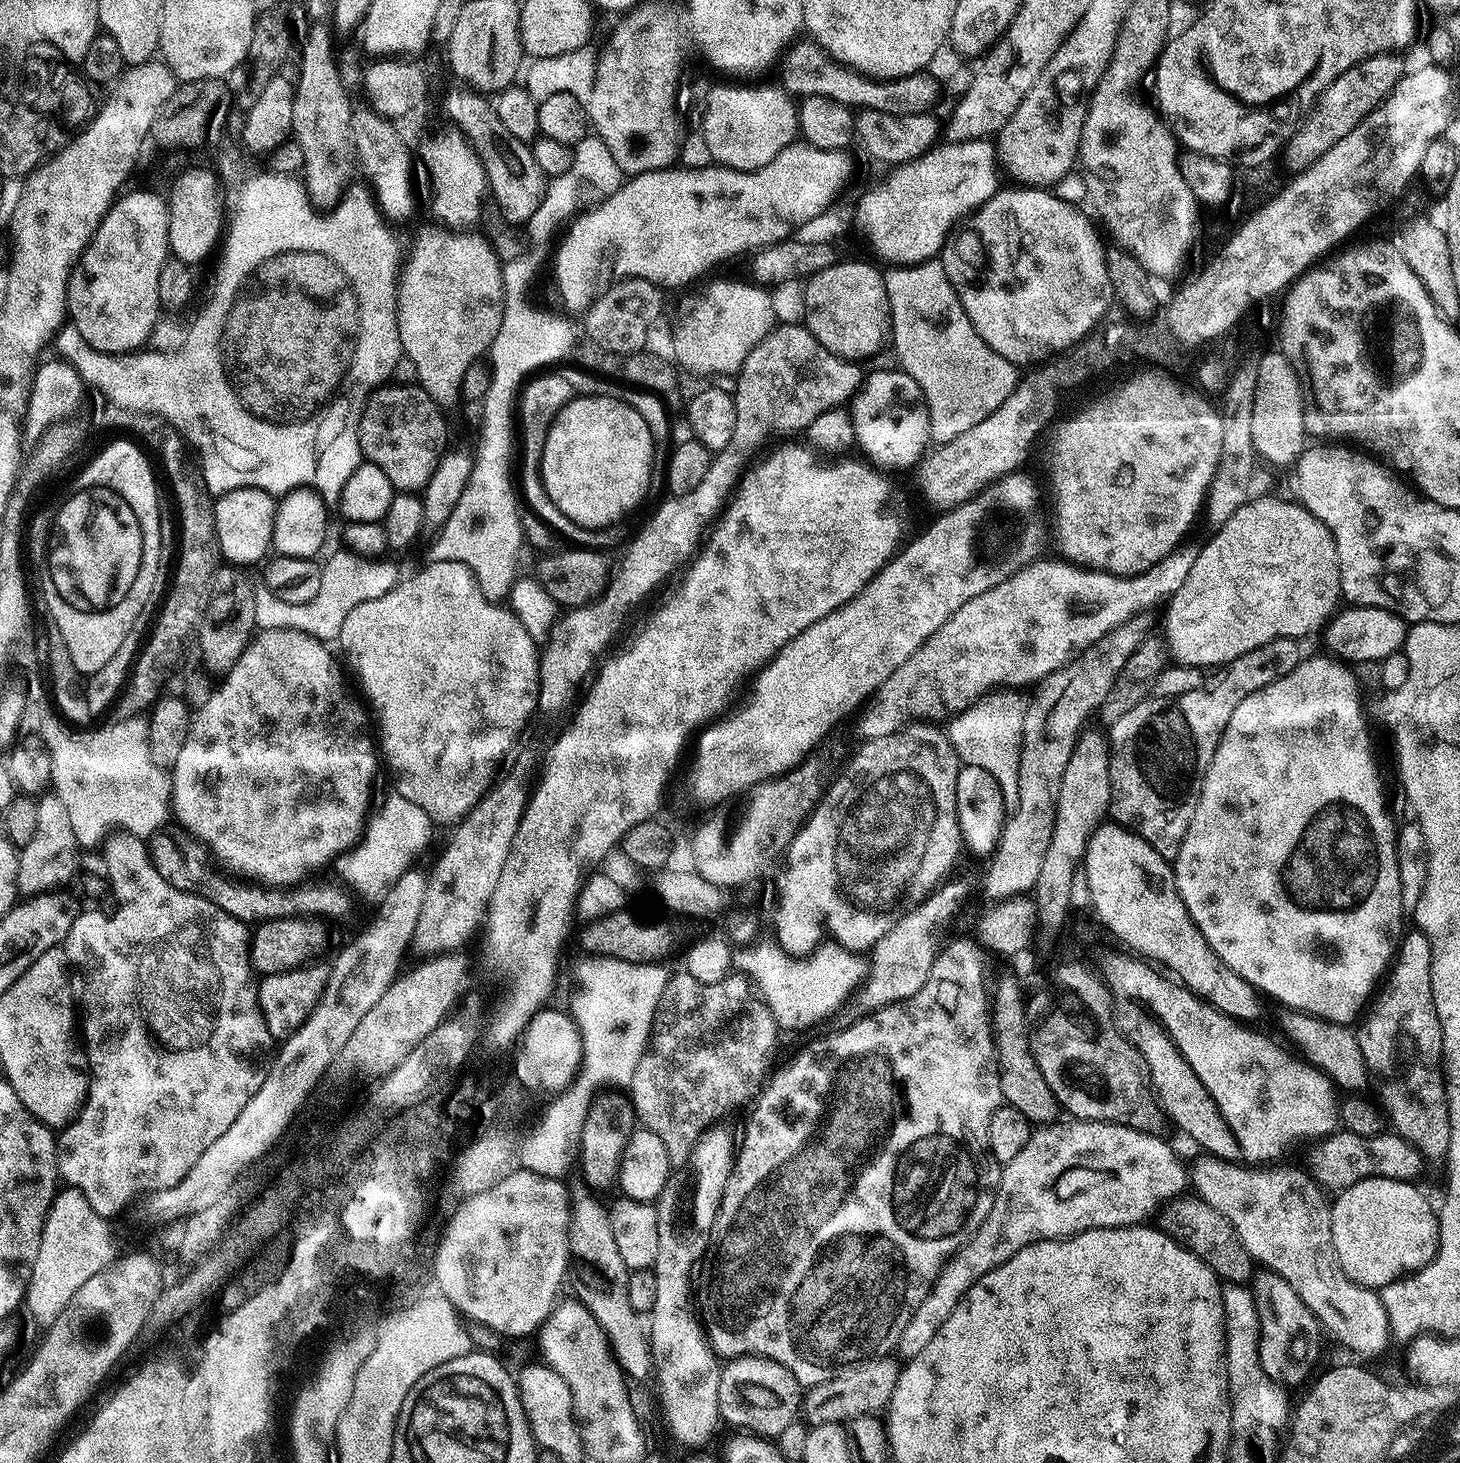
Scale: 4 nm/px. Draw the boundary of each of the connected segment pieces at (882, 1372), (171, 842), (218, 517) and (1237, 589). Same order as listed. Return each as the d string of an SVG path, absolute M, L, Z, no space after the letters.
M873 1358L836 1372L834 1378L826 1382L811 1385L803 1393L800 1402L799 1415L803 1423L808 1426L813 1424L847 1425L851 1421L859 1420L860 1417L871 1417L879 1408L880 1411L887 1409L888 1400L900 1377L900 1369L901 1365L895 1359Z
M157 835L150 844L152 860L156 863L158 874L162 874L162 878L166 878L170 886L206 898L206 902L214 902L214 906L226 910L226 914L239 920L263 922L281 920L287 916L293 918L344 916L352 908L351 898L343 892L344 888L339 883L327 884L324 880L309 879L307 882L299 882L291 886L273 886L261 882L249 882L244 878L235 880L235 875L227 876L212 865L212 862L214 863L212 852L199 840L195 838L175 840L172 836L164 835Z
M239 488L223 492L215 497L214 526L216 541L220 547L221 557L232 566L248 566L256 564L267 552L273 551L275 516L278 500L273 493L261 488Z
M1260 496L1256 500L1255 497L1249 499L1248 503L1238 510L1234 510L1234 514L1230 514L1230 518L1226 518L1226 522L1219 525L1213 532L1216 533L1213 534L1212 541L1204 549L1199 549L1196 552L1196 561L1190 566L1190 574L1186 574L1186 582L1182 582L1182 590L1178 590L1178 594L1174 594L1166 605L1166 611L1168 611L1168 617L1164 620L1164 628L1168 631L1166 638L1175 659L1177 656L1181 665L1208 670L1213 666L1229 664L1242 658L1244 654L1250 654L1252 650L1258 650L1260 646L1266 646L1266 642L1274 642L1275 640L1299 641L1300 636L1308 636L1311 632L1316 631L1319 633L1332 619L1338 608L1336 603L1341 603L1342 600L1338 550L1334 546L1331 530L1322 522L1318 522L1314 518L1314 514L1307 512L1303 504L1292 498L1279 500L1276 496Z

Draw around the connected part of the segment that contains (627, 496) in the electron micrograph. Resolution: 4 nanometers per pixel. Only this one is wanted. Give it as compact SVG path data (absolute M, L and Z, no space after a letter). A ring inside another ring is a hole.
M577 395L569 404L566 405L560 413L556 415L556 421L550 426L550 434L546 438L546 446L542 454L542 462L540 463L540 473L542 474L542 482L546 486L546 494L550 494L550 502L554 502L554 506L558 506L558 510L562 510L562 514L566 514L566 518L570 518L574 522L578 522L578 526L583 528L595 528L597 530L608 530L623 518L627 512L632 512L644 500L644 495L649 495L652 483L650 482L650 474L652 473L652 459L654 458L654 446L652 445L652 435L650 434L650 426L646 426L646 418L642 418L642 414L638 414L638 410L634 410L619 395L616 396L580 396Z

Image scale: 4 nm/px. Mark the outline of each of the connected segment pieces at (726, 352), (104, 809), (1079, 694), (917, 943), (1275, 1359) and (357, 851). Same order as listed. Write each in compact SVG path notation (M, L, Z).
M716 280L705 286L704 293L677 322L672 332L671 355L675 363L688 372L731 377L740 371L750 350L765 340L776 323L771 295L763 287L752 282L743 284L740 280Z
M55 714L39 734L44 739L44 745L50 754L51 787L58 797L62 798L67 813L70 814L76 843L84 850L92 850L103 845L113 830L141 838L151 837L163 829L160 827L163 826L164 819L170 816L172 798L170 776L148 753L147 719L144 716L135 716L111 723L105 728L98 729L97 732L88 733L86 732L88 730L73 730Z
M1144 616L1133 617L1102 637L1098 644L1081 652L1059 672L1050 674L1038 684L1036 697L1023 709L1024 747L1020 749L1018 810L1005 819L996 851L990 856L992 865L984 878L984 888L990 895L1020 898L1035 889L1042 860L1054 834L1056 803L1070 756L1074 754L1080 733L1085 731L1088 715L1103 709L1122 666L1126 666L1130 654L1149 635L1147 620Z
M956 879L945 880L931 896L926 897L910 914L902 917L890 929L888 935L883 936L876 943L871 953L873 956L872 964L870 960L870 971L858 995L847 1005L846 1013L848 1012L849 1021L859 1020L860 1017L876 1011L877 1008L885 1008L887 1004L893 1004L896 1000L905 1000L918 994L918 990L922 990L928 975L932 973L936 955L942 948L942 941L945 939L944 931L947 930L948 923L959 914L960 907L967 902L968 895L972 892L970 881Z
M1267 1270L1257 1271L1250 1281L1250 1289L1257 1304L1260 1323L1257 1354L1262 1370L1274 1383L1285 1389L1292 1390L1295 1384L1303 1385L1313 1375L1312 1367L1320 1356L1320 1324L1306 1302L1302 1302L1302 1298L1298 1298L1290 1284L1278 1274Z
M390 792L381 806L371 811L359 842L350 851L337 856L332 868L343 883L348 882L366 898L379 901L403 873L413 869L432 838L432 828L434 821L420 806Z

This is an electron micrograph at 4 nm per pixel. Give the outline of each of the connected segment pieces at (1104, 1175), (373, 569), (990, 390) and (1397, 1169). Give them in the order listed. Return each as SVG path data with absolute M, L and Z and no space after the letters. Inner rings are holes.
M1075 1118L1065 1122L1057 1122L1049 1126L1040 1126L1033 1131L1030 1142L1026 1142L1026 1146L1022 1146L1022 1151L1015 1158L1010 1158L1008 1164L1003 1165L1000 1173L1000 1182L996 1186L996 1197L994 1198L994 1206L990 1210L990 1214L986 1218L986 1222L976 1232L968 1243L956 1252L956 1255L951 1260L947 1261L945 1268L940 1272L939 1278L932 1284L930 1294L926 1294L926 1298L918 1306L918 1310L914 1310L914 1314L910 1314L910 1322L906 1322L905 1328L902 1329L902 1334L898 1338L894 1349L895 1355L901 1361L907 1362L912 1360L918 1354L922 1354L923 1348L930 1343L930 1338L934 1338L934 1334L938 1334L938 1330L942 1326L942 1322L946 1322L946 1318L950 1316L954 1310L954 1306L958 1304L961 1297L966 1294L966 1290L970 1290L970 1286L974 1286L974 1282L978 1282L978 1278L982 1278L990 1270L994 1270L998 1266L1002 1266L1010 1258L1014 1258L1014 1254L1018 1254L1018 1250L1026 1250L1026 1246L1037 1244L1043 1240L1066 1240L1069 1236L1077 1236L1079 1232L1085 1232L1091 1228L1130 1228L1133 1226L1143 1225L1145 1222L1157 1215L1169 1202L1183 1197L1190 1184L1190 1172L1182 1161L1176 1157L1176 1152L1163 1139L1160 1134L1151 1132L1139 1132L1133 1128L1127 1128L1121 1124L1107 1124L1106 1122L1094 1122L1093 1120L1078 1120Z
M342 548L321 565L322 583L310 602L290 603L278 598L265 584L255 587L255 624L259 631L296 629L321 642L339 639L346 617L364 601L374 601L388 593L400 581L397 566L386 558L360 556Z
M939 259L889 267L884 285L892 311L890 344L896 347L899 367L918 382L928 403L932 440L937 445L950 442L1010 398L1018 383L1017 365L990 350L976 333Z
M1337 1130L1331 1136L1321 1139L1312 1154L1311 1175L1321 1189L1343 1190L1370 1178L1390 1178L1391 1180L1419 1181L1424 1172L1426 1157L1408 1140L1395 1134L1359 1136Z

